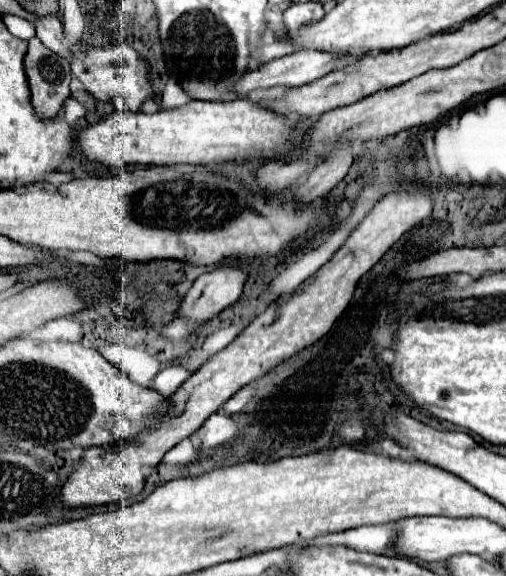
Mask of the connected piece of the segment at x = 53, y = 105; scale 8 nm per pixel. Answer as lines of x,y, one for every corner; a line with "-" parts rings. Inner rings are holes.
38,37
28,41
24,69
30,81
32,103
38,115
54,117
62,103
70,97
72,71
70,63
46,49

